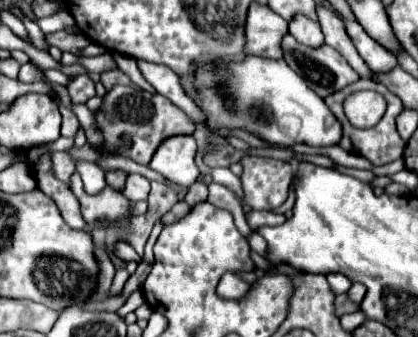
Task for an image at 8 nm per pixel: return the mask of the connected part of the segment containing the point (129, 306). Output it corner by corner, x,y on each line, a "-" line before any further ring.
134,291
134,293
130,293
130,297
126,299
126,303
120,307
118,315
126,317
130,311
136,311
142,303
144,303
144,295
142,295
142,291

